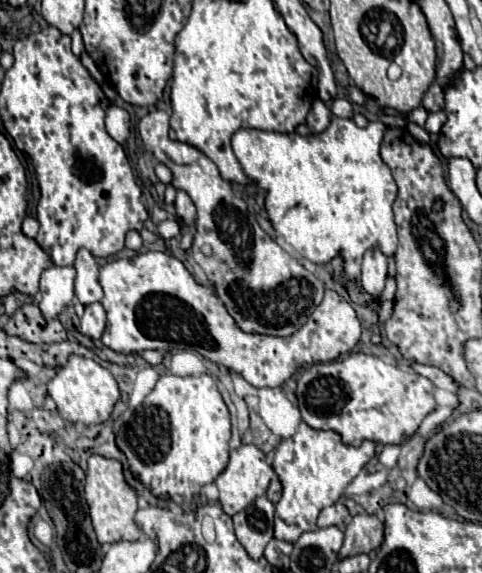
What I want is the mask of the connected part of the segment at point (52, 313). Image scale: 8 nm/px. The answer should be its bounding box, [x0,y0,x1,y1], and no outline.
[40,266,74,320]

